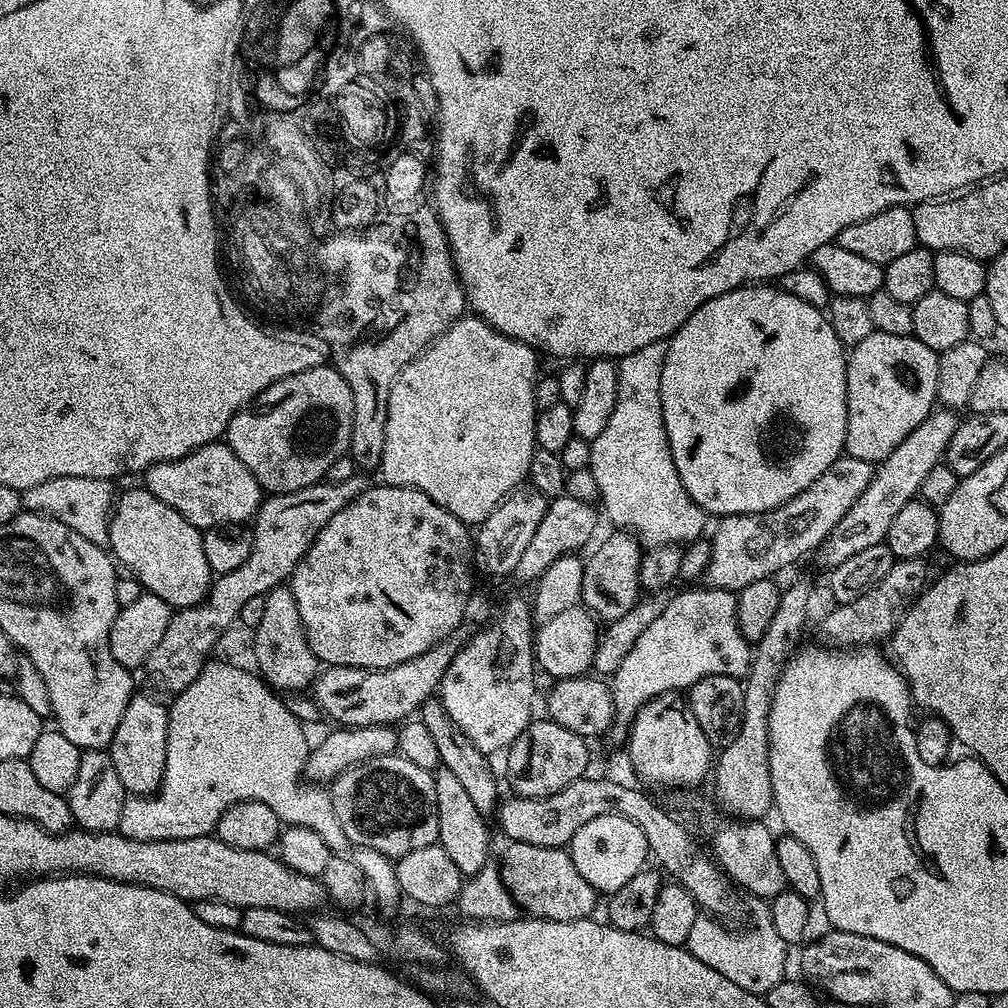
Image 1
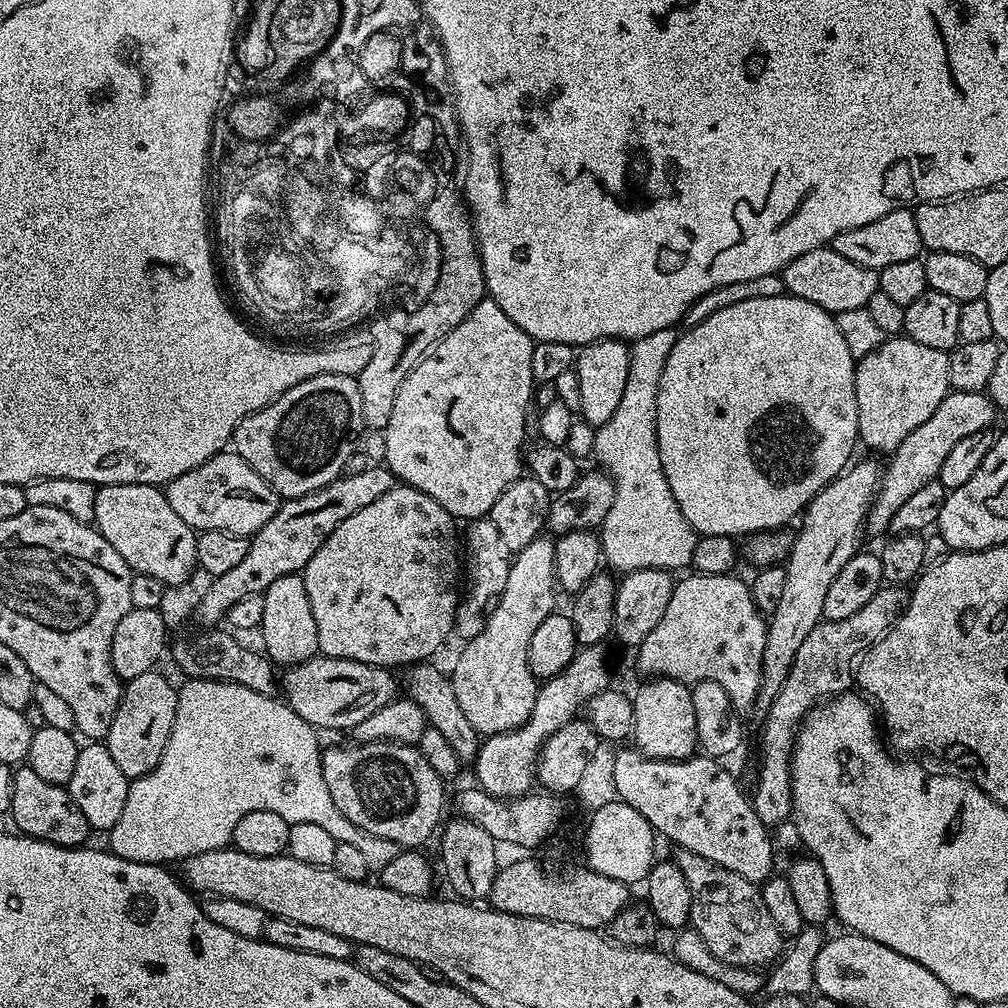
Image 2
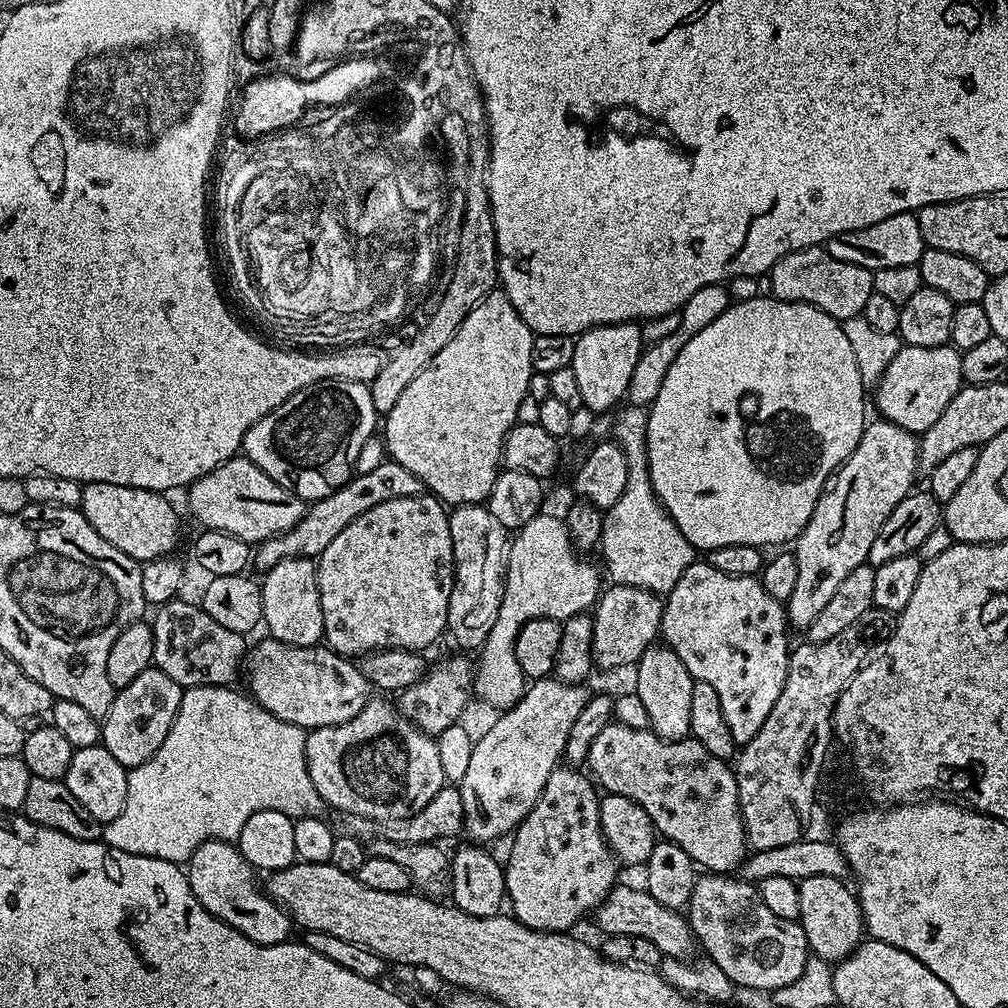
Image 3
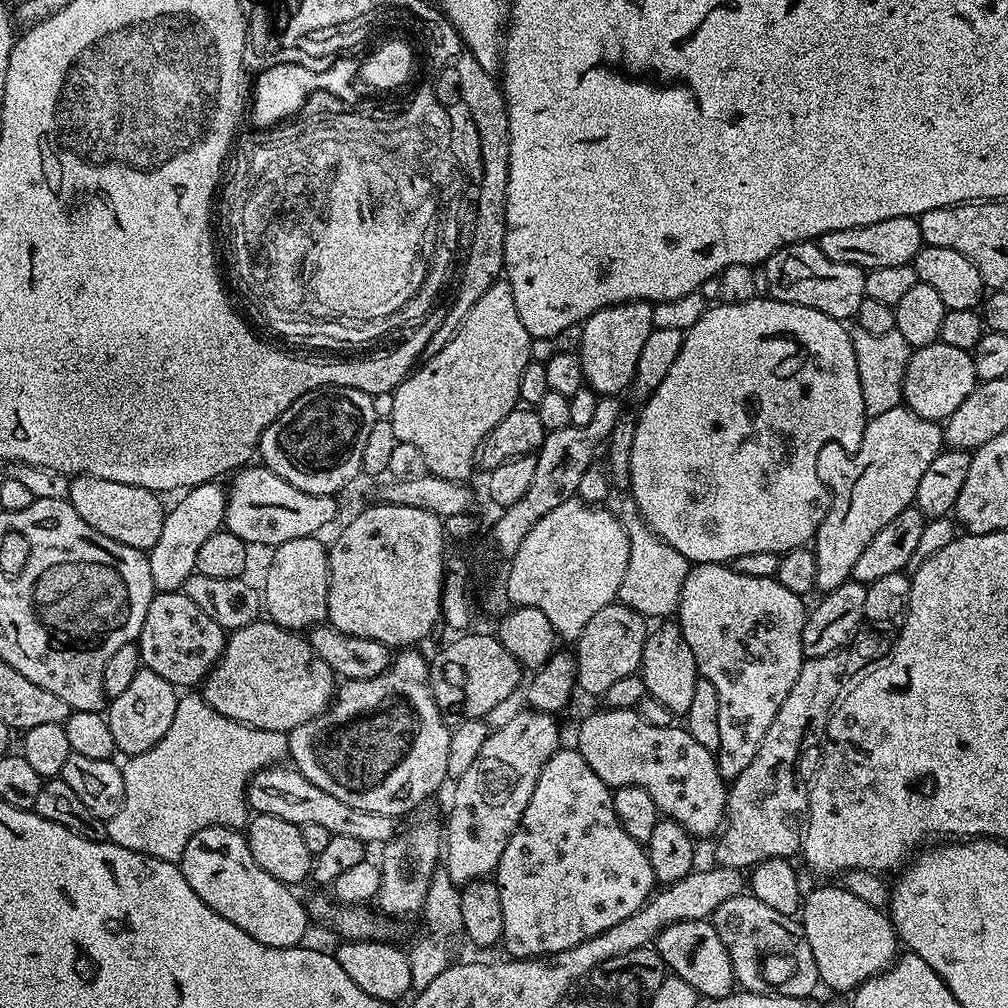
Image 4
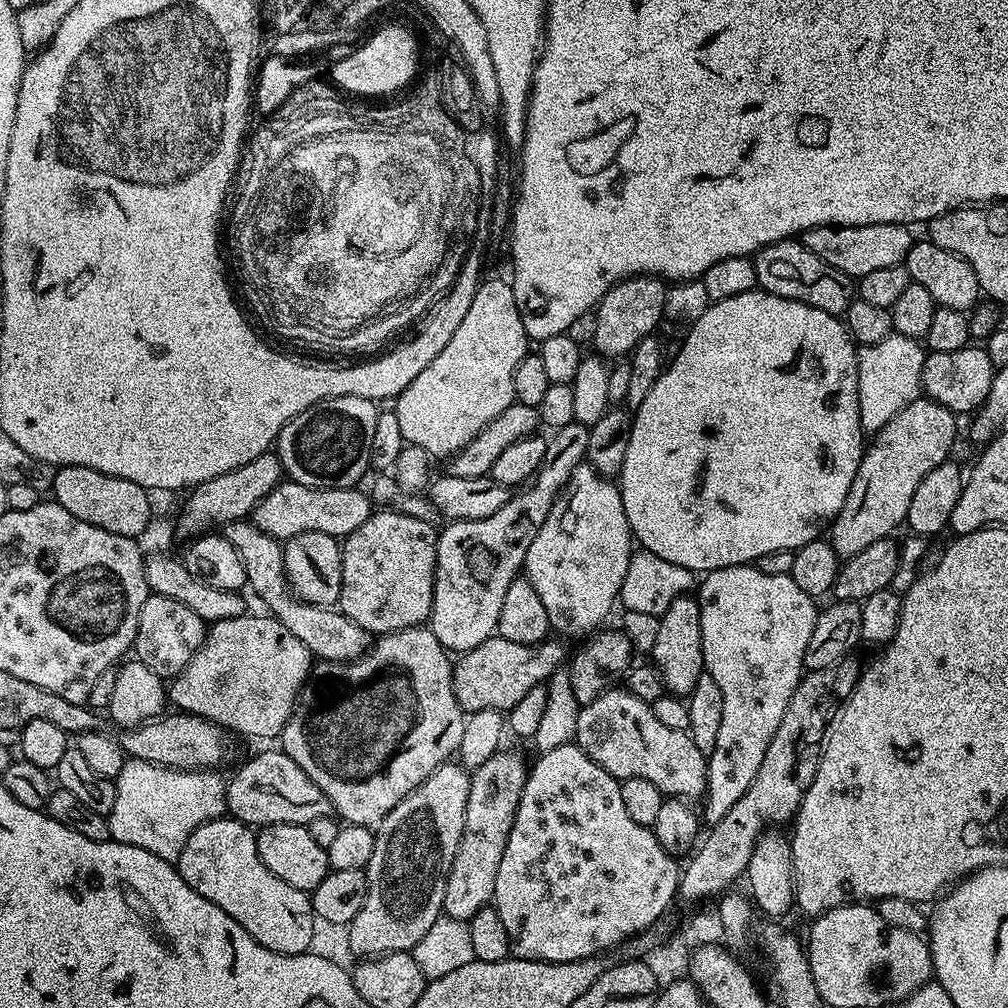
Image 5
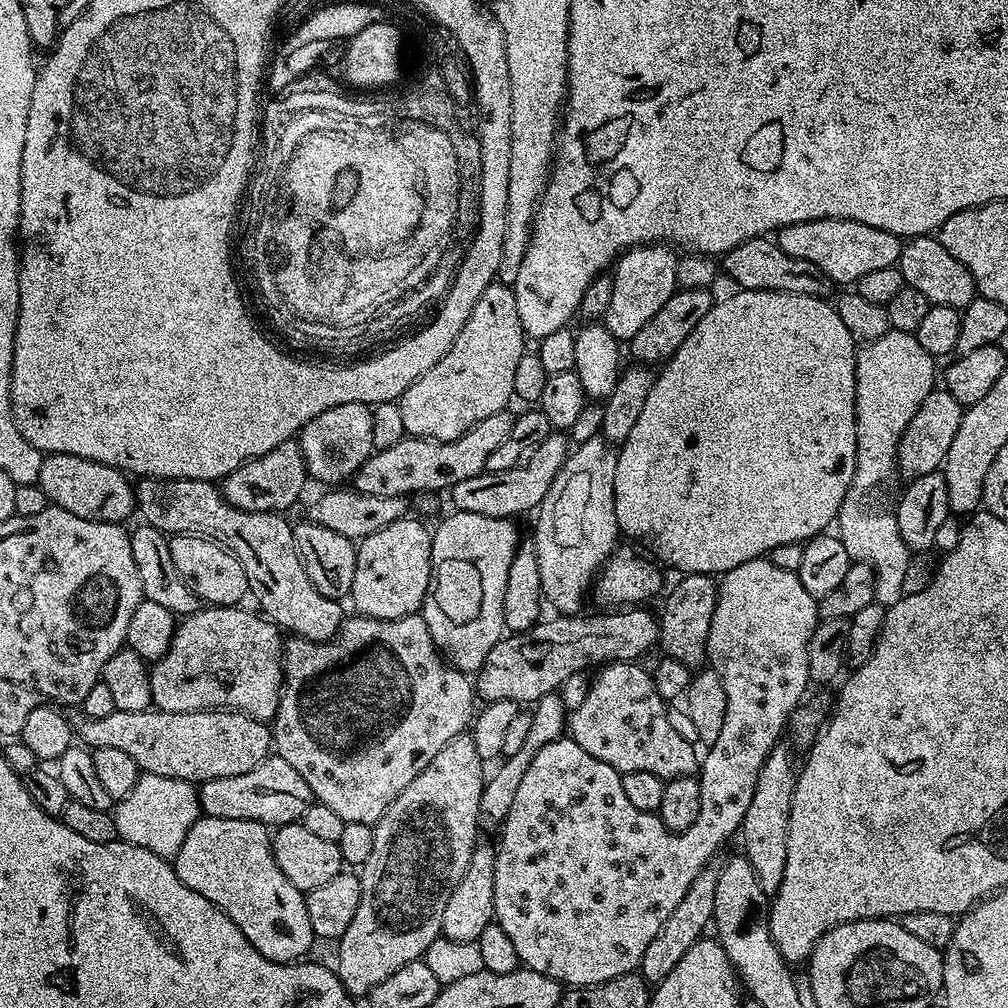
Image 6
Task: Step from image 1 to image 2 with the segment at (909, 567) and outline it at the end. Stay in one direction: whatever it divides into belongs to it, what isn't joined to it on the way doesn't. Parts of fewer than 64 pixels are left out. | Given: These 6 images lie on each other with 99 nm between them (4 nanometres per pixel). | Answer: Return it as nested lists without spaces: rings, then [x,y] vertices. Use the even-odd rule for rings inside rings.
[[[904,586],[880,588],[878,594],[874,594],[874,598],[870,598],[870,602],[866,602],[866,606],[862,606],[862,610],[850,614],[850,618],[821,619],[820,623],[814,626],[814,630],[810,630],[810,635],[803,640],[802,646],[798,646],[798,654],[794,654],[794,666],[790,666],[790,674],[786,678],[782,690],[778,690],[774,702],[766,709],[765,716],[768,717],[764,720],[764,733],[760,736],[760,769],[756,772],[756,793],[751,793],[750,799],[758,818],[762,818],[764,824],[775,826],[775,824],[782,823],[784,819],[787,821],[792,815],[790,757],[792,748],[796,745],[796,733],[802,717],[833,694],[843,694],[853,687],[854,665],[876,641],[881,640],[896,625],[896,620],[908,605],[909,595],[909,589]]]

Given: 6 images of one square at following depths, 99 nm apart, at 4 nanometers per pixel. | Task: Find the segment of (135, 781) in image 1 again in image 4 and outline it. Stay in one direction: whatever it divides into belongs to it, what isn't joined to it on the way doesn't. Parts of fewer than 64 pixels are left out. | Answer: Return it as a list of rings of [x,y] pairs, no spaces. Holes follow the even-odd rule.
[[[141,667],[140,672],[131,679],[130,686],[126,686],[125,692],[111,697],[106,708],[117,753],[125,757],[137,756],[154,747],[164,737],[166,730],[170,730],[170,722],[174,722],[177,699],[178,688],[175,685],[148,668]]]

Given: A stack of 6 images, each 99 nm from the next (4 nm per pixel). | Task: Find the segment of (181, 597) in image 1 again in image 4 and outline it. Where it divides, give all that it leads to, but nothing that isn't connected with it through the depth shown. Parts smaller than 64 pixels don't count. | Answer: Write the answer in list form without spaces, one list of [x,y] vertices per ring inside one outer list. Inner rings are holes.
[[[73,476],[66,499],[85,522],[94,526],[94,530],[106,534],[106,538],[114,538],[114,542],[122,542],[122,546],[149,550],[158,542],[158,536],[162,533],[165,505],[160,505],[161,497],[157,493],[145,488],[122,482],[106,482],[106,478]]]

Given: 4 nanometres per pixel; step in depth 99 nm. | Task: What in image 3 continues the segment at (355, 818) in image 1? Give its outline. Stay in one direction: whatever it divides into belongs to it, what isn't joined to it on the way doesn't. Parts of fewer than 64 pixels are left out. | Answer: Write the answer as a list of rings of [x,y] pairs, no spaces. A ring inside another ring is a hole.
[[[373,698],[368,705],[350,722],[342,722],[334,726],[313,728],[306,738],[306,766],[310,770],[310,782],[314,782],[314,790],[324,799],[329,809],[337,808],[340,814],[361,816],[377,822],[402,820],[418,814],[438,790],[445,787],[442,774],[442,761],[438,759],[438,746],[435,739],[428,736],[411,724],[400,713],[399,707],[392,704],[391,699]]]

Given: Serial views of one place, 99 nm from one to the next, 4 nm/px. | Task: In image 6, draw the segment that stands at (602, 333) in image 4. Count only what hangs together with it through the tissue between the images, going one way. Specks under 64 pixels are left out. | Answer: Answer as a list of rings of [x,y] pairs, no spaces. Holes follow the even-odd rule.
[[[664,242],[637,244],[615,261],[610,275],[614,291],[610,294],[610,306],[606,306],[602,323],[606,330],[610,330],[610,334],[614,334],[616,340],[627,342],[632,340],[634,334],[638,334],[638,330],[642,330],[642,326],[646,326],[646,322],[650,322],[650,318],[654,318],[654,314],[658,314],[663,304],[678,291],[678,256]]]

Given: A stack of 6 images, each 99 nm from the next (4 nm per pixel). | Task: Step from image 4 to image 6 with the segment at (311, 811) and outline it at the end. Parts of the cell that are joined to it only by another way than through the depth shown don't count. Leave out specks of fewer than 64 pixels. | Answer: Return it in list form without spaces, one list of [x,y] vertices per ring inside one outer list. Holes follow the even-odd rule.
[[[269,754],[261,764],[254,766],[254,770],[246,770],[246,774],[205,780],[198,791],[203,815],[253,820],[269,826],[297,823],[304,811],[314,803],[310,786],[306,786],[306,778],[302,778],[302,774],[298,774],[290,762],[275,754]]]

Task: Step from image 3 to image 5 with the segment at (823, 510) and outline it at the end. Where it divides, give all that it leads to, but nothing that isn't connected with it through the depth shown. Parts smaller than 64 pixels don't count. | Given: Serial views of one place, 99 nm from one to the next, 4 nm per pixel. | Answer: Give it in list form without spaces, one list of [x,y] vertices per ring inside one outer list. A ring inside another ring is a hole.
[[[927,398],[911,400],[880,432],[871,437],[862,462],[858,466],[858,474],[854,474],[854,482],[850,486],[850,494],[846,494],[846,502],[842,502],[842,510],[836,515],[830,525],[830,543],[841,558],[847,558],[866,550],[870,542],[887,540],[893,535],[899,524],[903,525],[908,519],[910,498],[914,498],[914,490],[918,490],[918,482],[934,470],[943,460],[953,455],[952,447],[956,444],[957,413],[946,406]]]

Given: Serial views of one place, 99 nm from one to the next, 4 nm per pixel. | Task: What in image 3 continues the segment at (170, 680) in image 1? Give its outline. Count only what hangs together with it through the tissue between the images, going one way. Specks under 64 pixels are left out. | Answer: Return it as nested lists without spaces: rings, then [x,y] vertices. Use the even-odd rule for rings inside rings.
[[[388,458],[373,471],[367,471],[361,476],[353,475],[352,479],[346,481],[337,492],[328,495],[322,500],[313,501],[301,518],[290,530],[279,532],[276,536],[271,536],[269,540],[261,540],[254,552],[254,564],[260,570],[267,570],[278,566],[286,558],[298,558],[307,556],[318,558],[330,542],[334,542],[337,534],[342,534],[358,514],[366,514],[366,510],[371,510],[378,506],[378,502],[390,502],[390,498],[410,498],[419,496],[425,491],[424,484],[406,470],[398,461]]]

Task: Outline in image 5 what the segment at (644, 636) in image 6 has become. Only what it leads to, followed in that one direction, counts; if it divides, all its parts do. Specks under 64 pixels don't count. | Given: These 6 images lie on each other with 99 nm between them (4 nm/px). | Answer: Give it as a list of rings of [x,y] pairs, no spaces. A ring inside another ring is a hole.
[[[494,634],[455,661],[452,669],[454,694],[465,713],[471,714],[478,710],[507,713],[524,695],[530,694],[530,690],[547,682],[565,660],[566,652],[564,656],[564,648],[555,638],[543,640],[540,644],[523,644],[510,642]]]

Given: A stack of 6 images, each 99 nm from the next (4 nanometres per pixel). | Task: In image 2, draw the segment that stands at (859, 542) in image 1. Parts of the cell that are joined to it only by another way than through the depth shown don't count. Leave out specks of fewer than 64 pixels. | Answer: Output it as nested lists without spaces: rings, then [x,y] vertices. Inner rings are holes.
[[[949,391],[946,398],[918,426],[918,430],[910,430],[906,438],[896,447],[895,452],[891,453],[892,460],[886,464],[886,471],[883,473],[880,481],[880,488],[876,492],[876,497],[872,503],[872,508],[868,511],[867,531],[876,536],[880,536],[884,531],[892,528],[892,519],[894,514],[898,514],[899,508],[908,501],[909,498],[919,490],[920,487],[926,486],[926,482],[937,479],[942,470],[942,462],[946,462],[946,457],[950,450],[954,450],[957,442],[962,442],[970,434],[989,431],[996,420],[998,409],[996,404],[987,394],[983,392],[958,392]]]

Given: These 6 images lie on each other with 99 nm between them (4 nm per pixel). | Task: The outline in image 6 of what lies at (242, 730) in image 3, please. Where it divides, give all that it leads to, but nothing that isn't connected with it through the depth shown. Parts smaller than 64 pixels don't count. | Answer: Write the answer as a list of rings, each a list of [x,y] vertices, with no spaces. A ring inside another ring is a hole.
[[[141,772],[138,782],[134,782],[134,790],[126,794],[115,805],[116,834],[126,844],[142,846],[161,858],[171,861],[182,850],[182,842],[186,842],[186,834],[190,834],[190,826],[199,820],[200,794],[197,785],[189,780],[178,778],[162,778],[162,774]]]

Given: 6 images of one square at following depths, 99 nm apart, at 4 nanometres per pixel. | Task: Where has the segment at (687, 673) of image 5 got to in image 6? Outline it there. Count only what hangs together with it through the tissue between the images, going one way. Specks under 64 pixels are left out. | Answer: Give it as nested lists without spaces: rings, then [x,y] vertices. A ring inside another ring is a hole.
[[[689,572],[679,577],[680,581],[667,589],[664,600],[664,613],[659,613],[660,642],[663,655],[678,658],[687,668],[696,670],[705,663],[708,655],[708,635],[710,622],[716,605],[717,581],[706,574]]]

